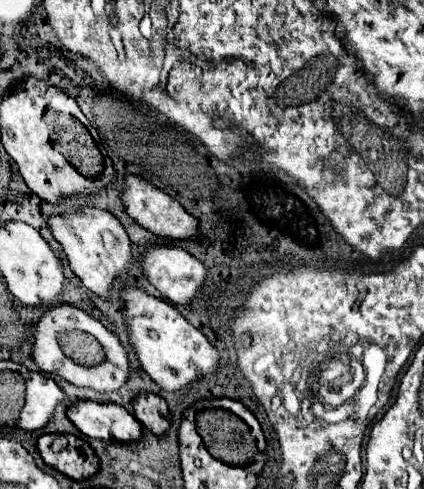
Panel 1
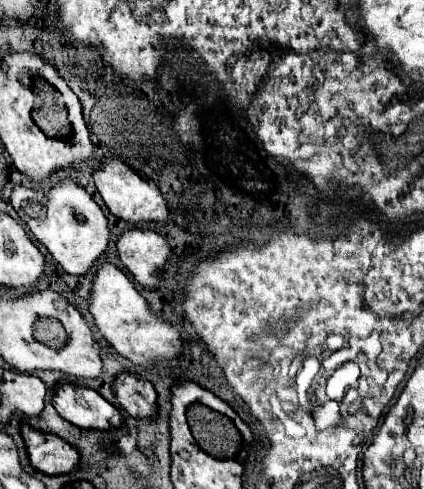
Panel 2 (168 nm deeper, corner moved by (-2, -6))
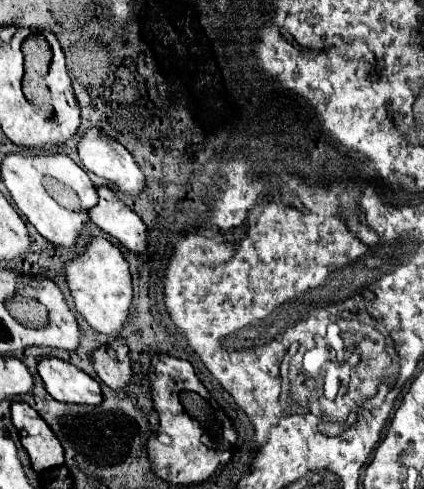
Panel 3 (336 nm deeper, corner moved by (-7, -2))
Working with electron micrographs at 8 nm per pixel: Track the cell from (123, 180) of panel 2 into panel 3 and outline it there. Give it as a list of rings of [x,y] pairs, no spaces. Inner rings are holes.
[[[89,127],[77,143],[77,153],[79,153],[81,165],[87,171],[103,177],[109,185],[115,185],[121,193],[139,195],[145,189],[145,177],[143,177],[139,165],[133,161],[133,155],[105,131],[101,131],[97,127]]]

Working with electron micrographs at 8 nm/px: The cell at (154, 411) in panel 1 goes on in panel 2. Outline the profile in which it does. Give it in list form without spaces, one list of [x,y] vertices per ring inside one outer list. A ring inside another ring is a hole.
[[[122,373],[118,375],[114,383],[114,395],[120,401],[120,405],[128,411],[130,417],[136,419],[154,419],[158,413],[158,395],[152,387],[152,383],[138,379],[136,375]]]

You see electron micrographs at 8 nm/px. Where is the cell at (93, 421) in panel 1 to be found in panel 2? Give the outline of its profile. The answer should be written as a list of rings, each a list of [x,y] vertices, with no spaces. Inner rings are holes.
[[[60,383],[56,387],[52,403],[68,423],[80,429],[110,431],[110,429],[120,429],[124,423],[120,409],[108,403],[94,389]]]

